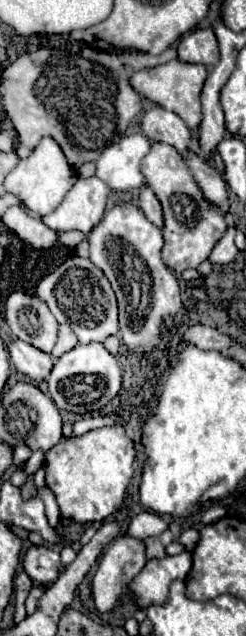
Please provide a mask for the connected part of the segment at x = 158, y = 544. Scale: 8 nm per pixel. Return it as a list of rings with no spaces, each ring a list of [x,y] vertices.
[[[169,530],[161,532],[159,536],[153,536],[153,538],[145,538],[143,544],[145,544],[145,554],[147,554],[147,560],[153,560],[153,558],[165,558],[165,548],[171,544],[173,540],[173,534]]]

